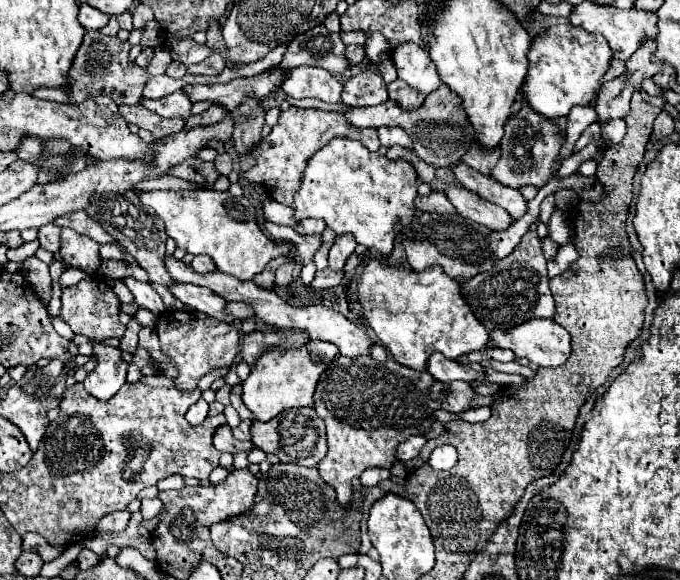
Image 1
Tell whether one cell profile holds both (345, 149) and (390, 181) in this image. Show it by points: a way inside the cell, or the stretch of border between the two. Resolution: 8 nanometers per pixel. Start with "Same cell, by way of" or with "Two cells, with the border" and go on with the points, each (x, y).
Same cell, by way of (366, 162)

